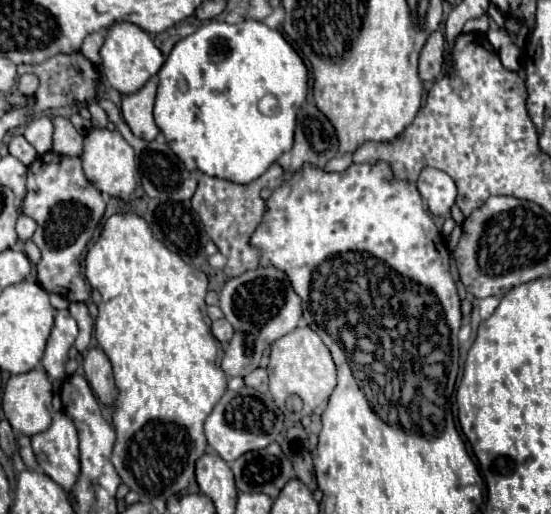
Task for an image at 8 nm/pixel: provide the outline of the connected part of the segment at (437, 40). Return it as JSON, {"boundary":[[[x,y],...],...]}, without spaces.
{"boundary":[[[441,31],[431,33],[419,57],[419,77],[423,81],[435,81],[443,75],[443,51],[445,51],[443,33]]]}

